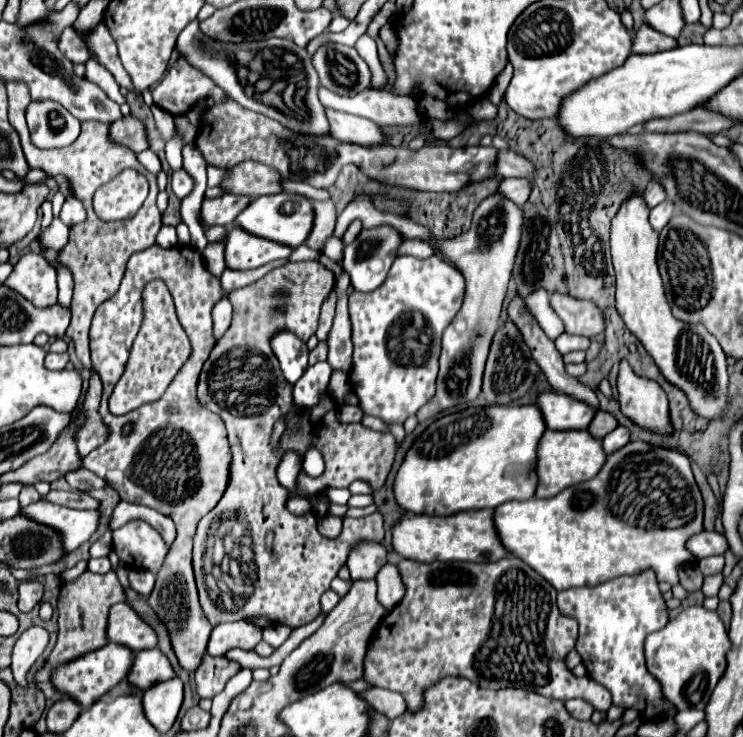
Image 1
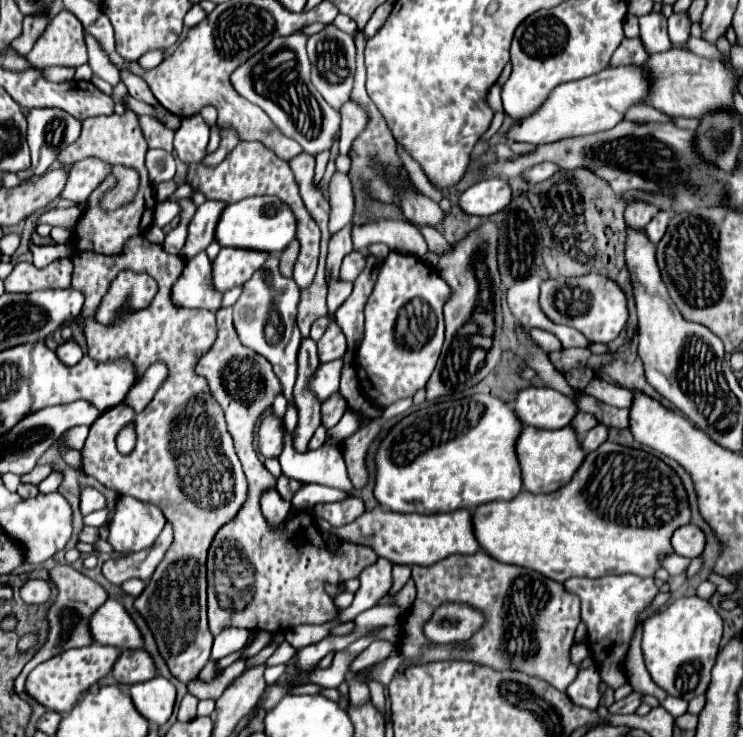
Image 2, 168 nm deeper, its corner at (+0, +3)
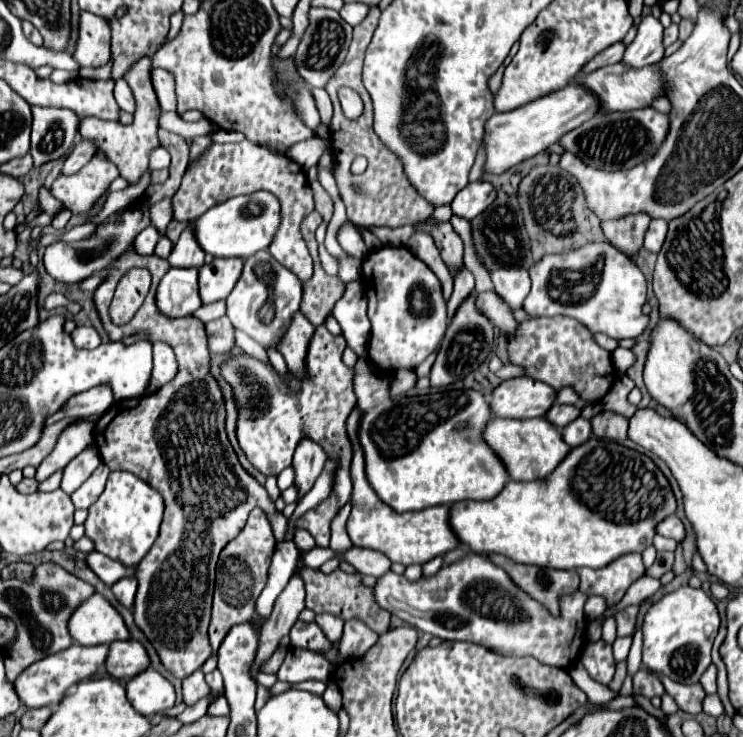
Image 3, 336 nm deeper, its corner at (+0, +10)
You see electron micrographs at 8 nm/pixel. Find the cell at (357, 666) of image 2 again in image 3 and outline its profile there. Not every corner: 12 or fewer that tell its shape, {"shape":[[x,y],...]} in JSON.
{"shape":[[362,621],[344,623],[338,651],[360,659],[378,635]]}

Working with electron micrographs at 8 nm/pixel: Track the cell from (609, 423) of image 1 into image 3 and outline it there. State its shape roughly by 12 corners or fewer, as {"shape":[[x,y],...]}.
{"shape":[[552,405],[548,421],[564,429],[580,417],[574,405]]}

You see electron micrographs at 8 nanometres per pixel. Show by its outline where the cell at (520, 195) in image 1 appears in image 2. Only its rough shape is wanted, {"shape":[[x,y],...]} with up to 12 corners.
{"shape":[[500,178],[470,186],[458,200],[468,216],[492,216],[512,200]]}

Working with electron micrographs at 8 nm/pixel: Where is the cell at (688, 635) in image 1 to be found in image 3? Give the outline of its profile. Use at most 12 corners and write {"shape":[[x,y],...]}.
{"shape":[[684,585],[646,613],[642,663],[694,685],[720,615]]}

